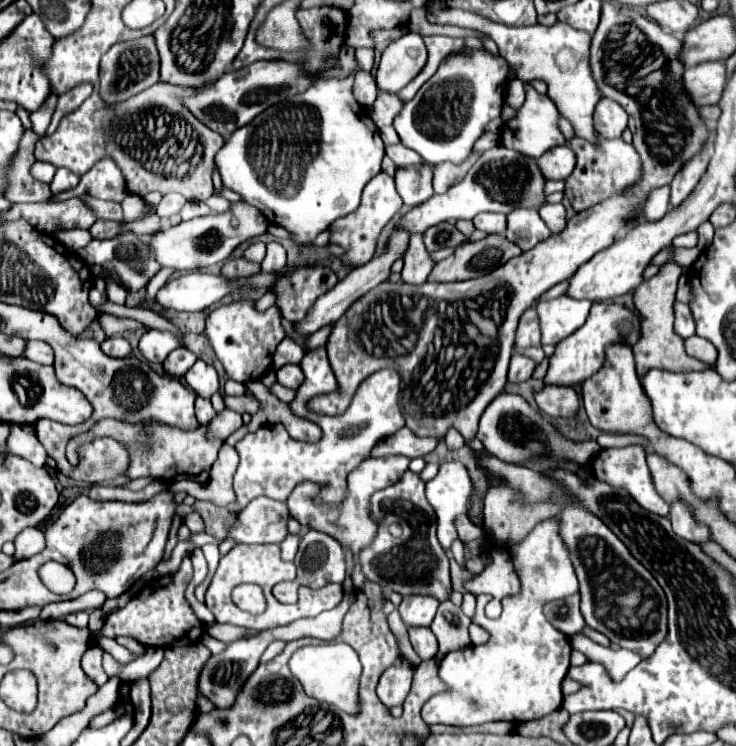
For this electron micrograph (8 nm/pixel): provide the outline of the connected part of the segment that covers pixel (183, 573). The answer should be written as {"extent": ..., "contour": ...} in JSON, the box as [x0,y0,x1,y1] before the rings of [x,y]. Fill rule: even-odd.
{"extent":[101,556,203,648],"contour":[[[189,556],[183,558],[181,568],[177,574],[161,576],[149,580],[119,612],[113,612],[111,616],[105,616],[105,622],[101,626],[101,634],[105,636],[133,636],[141,644],[151,647],[168,648],[169,646],[187,646],[200,638],[203,632],[203,624],[195,616],[187,600],[185,600],[185,588],[191,580],[193,568]],[[165,626],[171,626],[171,632],[167,632]]]}

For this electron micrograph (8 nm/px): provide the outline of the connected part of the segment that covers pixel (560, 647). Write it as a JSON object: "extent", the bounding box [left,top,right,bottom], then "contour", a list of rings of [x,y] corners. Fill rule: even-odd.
{"extent":[423,518,579,726],"contour":[[[555,518],[539,522],[521,544],[509,548],[509,556],[513,566],[521,578],[521,592],[517,596],[503,598],[503,612],[499,618],[487,618],[485,606],[491,602],[491,596],[477,596],[477,612],[473,622],[487,628],[491,632],[489,642],[481,646],[469,646],[457,652],[449,652],[439,664],[439,676],[451,686],[447,694],[433,696],[423,706],[423,720],[427,724],[451,724],[451,726],[475,726],[493,720],[507,720],[507,722],[525,722],[535,720],[541,716],[551,714],[553,710],[561,708],[563,692],[561,680],[569,670],[569,652],[571,642],[569,638],[553,628],[543,616],[543,604],[555,598],[567,598],[579,592],[577,576],[573,564],[569,560],[569,552],[565,542],[559,536],[559,522]]]}

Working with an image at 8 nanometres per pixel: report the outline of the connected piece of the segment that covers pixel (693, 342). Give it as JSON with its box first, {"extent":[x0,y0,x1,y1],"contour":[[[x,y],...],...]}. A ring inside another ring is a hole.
{"extent":[685,336,717,364],"contour":[[[691,336],[685,340],[685,352],[705,364],[713,364],[717,360],[717,350],[701,336]]]}

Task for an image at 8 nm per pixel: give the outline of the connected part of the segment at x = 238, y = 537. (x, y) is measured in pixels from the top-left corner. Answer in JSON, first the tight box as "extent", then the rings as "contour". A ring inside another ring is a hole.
{"extent":[219,498,291,556],"contour":[[[255,498],[237,516],[227,540],[219,546],[221,556],[235,544],[281,544],[285,540],[291,514],[285,502],[271,498]],[[283,516],[283,520],[281,520]]]}

